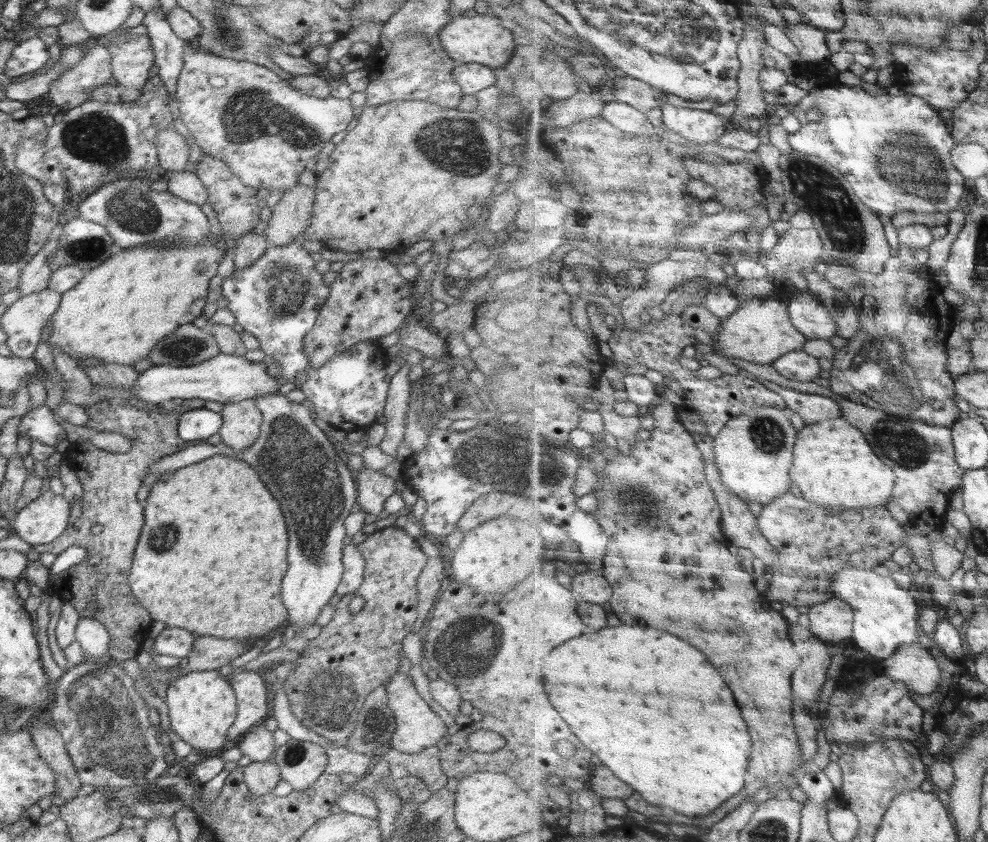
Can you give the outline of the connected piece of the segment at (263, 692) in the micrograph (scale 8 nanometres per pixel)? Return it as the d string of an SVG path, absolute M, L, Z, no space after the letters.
M243 671L236 674L230 682L237 701L237 715L228 729L227 740L234 740L249 733L256 722L260 722L268 712L268 690L265 681L257 671Z

